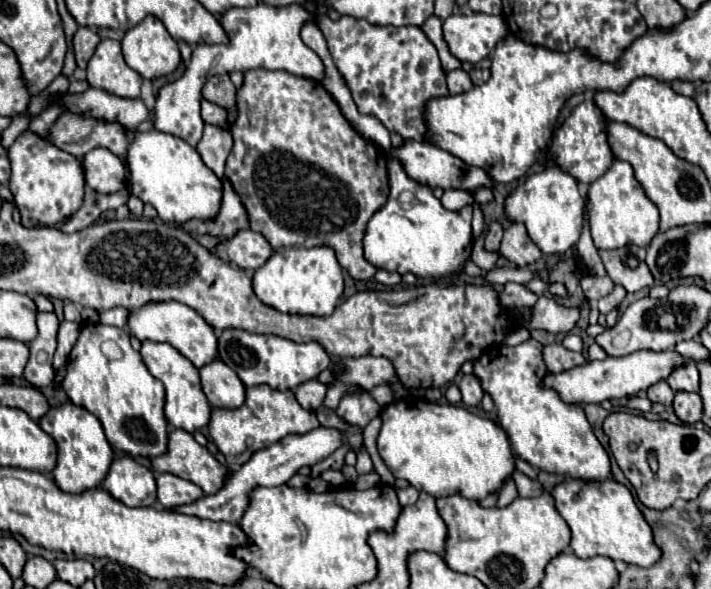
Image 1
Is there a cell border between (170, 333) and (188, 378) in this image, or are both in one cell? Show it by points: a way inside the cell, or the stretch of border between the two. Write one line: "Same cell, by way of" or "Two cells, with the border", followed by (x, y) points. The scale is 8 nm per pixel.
Two cells, with the border (142, 342), (148, 340), (169, 343), (174, 349), (182, 353), (184, 357), (190, 359), (199, 370)

